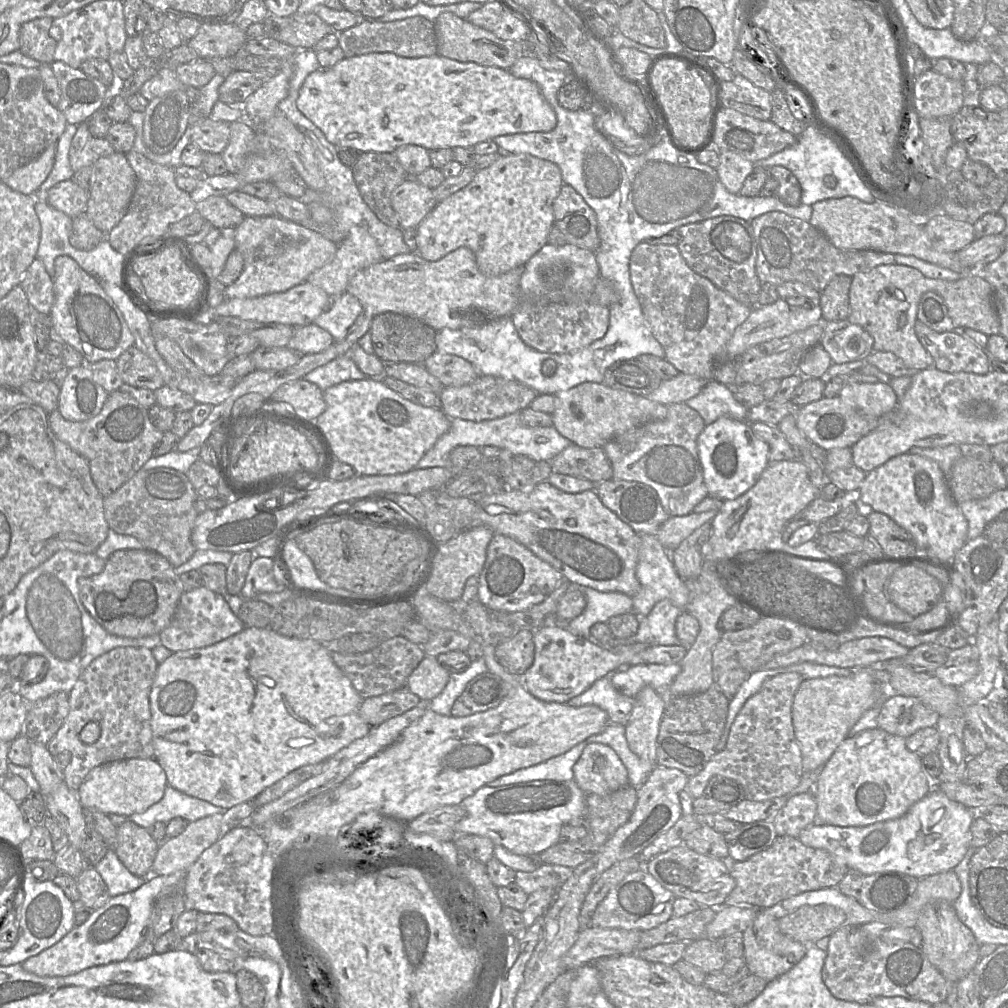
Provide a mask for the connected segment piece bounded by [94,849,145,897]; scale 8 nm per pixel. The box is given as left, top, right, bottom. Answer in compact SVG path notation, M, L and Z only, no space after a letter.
M109 849L94 868L105 882L111 897L132 892L145 883L144 877L133 875L123 865L114 849Z

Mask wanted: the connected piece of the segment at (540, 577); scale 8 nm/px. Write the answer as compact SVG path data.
M494 534L487 547L484 566L478 575L476 599L495 611L525 611L545 600L563 578L559 571L518 541Z

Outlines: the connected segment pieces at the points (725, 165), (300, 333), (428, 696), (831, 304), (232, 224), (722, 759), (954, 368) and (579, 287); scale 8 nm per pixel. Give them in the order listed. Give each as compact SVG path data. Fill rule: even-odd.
M720 151L720 163L716 171L720 181L730 193L740 193L745 179L753 169L753 162L732 151Z
M314 323L294 328L288 347L301 355L320 353L334 342L329 332Z
M425 656L409 676L406 688L423 702L430 702L444 690L449 677L450 671L437 657Z
M837 275L821 292L820 306L823 321L846 320L850 313L849 289L852 277Z
M210 196L196 203L196 211L218 229L236 228L245 218L225 196Z
M797 672L778 674L766 680L761 689L751 696L739 711L730 728L725 748L717 751L697 775L689 777L684 791L693 799L700 797L710 778L715 775L735 780L742 786L746 798L757 802L787 795L795 789L801 781L803 767L802 753L792 722L792 704L803 681L804 678Z
M916 321L915 334L932 356L934 367L942 372L987 374L991 369L988 354L969 337L952 331L938 333Z
M569 243L563 246L545 244L524 265L520 279L521 300L510 316L522 341L540 352L566 354L603 338L609 327L609 308L587 301L598 279L595 252Z

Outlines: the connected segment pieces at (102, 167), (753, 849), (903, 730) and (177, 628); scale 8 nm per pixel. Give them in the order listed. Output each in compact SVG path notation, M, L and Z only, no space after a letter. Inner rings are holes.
M124 153L98 157L93 165L93 183L89 190L86 214L106 237L128 210L135 190L136 176Z
M762 820L749 824L724 835L729 862L742 862L751 856L768 849L777 837L771 821Z
M892 695L879 706L878 727L892 734L908 738L916 731L934 727L940 715L915 697Z
M201 586L181 595L170 624L159 637L161 645L174 653L211 646L240 633L244 628L222 595Z

